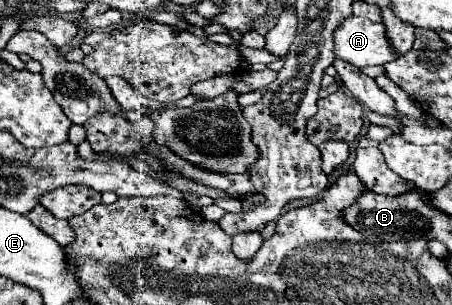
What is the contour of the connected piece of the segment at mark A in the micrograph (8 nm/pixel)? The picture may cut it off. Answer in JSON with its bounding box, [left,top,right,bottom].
[335,16,401,68]

